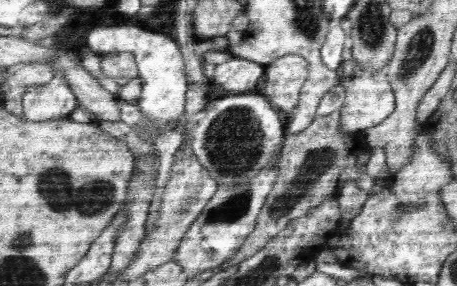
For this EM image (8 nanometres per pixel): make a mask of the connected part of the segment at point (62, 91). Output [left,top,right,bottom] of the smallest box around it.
[23,75,80,122]

